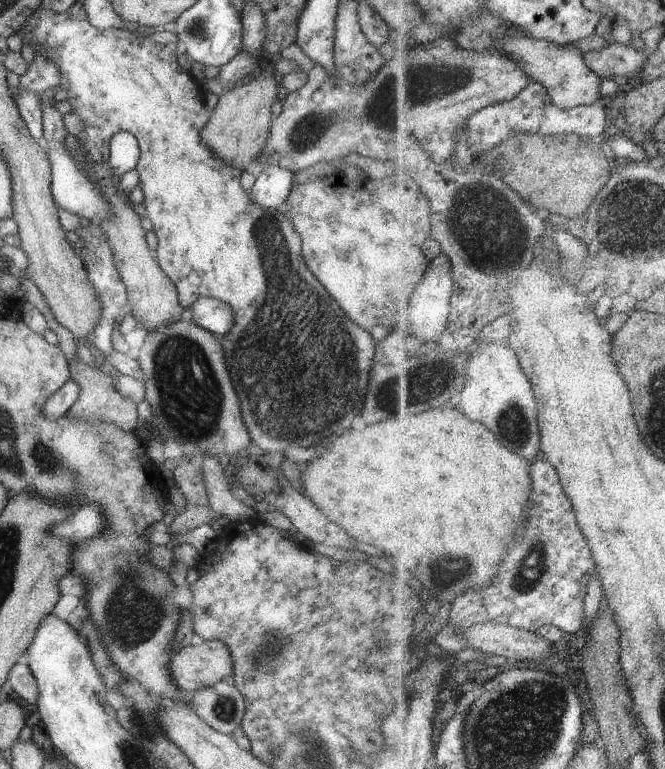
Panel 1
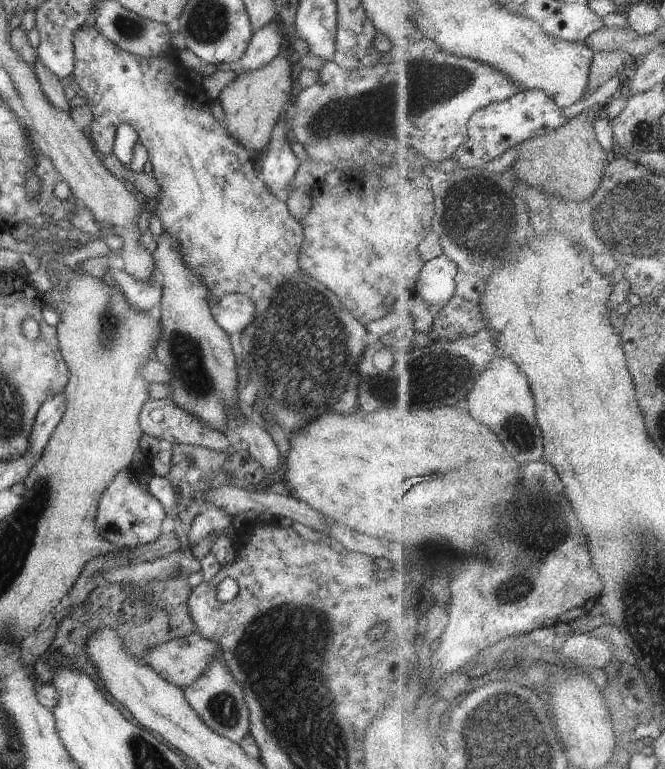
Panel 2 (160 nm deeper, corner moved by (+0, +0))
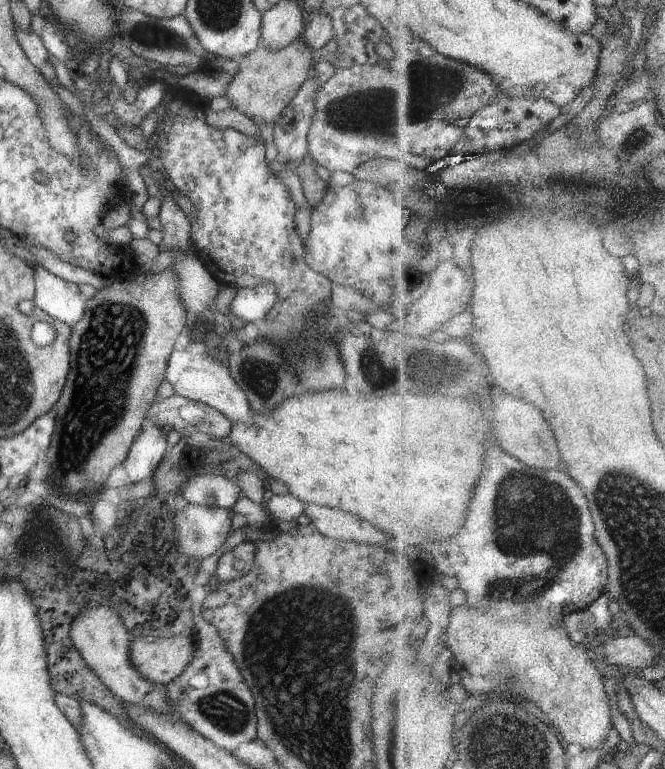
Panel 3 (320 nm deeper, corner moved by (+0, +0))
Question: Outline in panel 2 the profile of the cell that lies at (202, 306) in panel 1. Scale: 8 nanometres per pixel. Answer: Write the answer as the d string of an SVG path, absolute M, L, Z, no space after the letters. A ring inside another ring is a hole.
M225 293L216 303L215 322L233 338L251 322L255 312L252 300L243 293Z

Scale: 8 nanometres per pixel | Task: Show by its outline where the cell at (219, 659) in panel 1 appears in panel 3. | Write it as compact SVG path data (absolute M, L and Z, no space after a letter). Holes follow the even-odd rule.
M189 632L164 639L130 637L130 663L147 682L163 686L175 678L192 659L195 640L191 634Z

